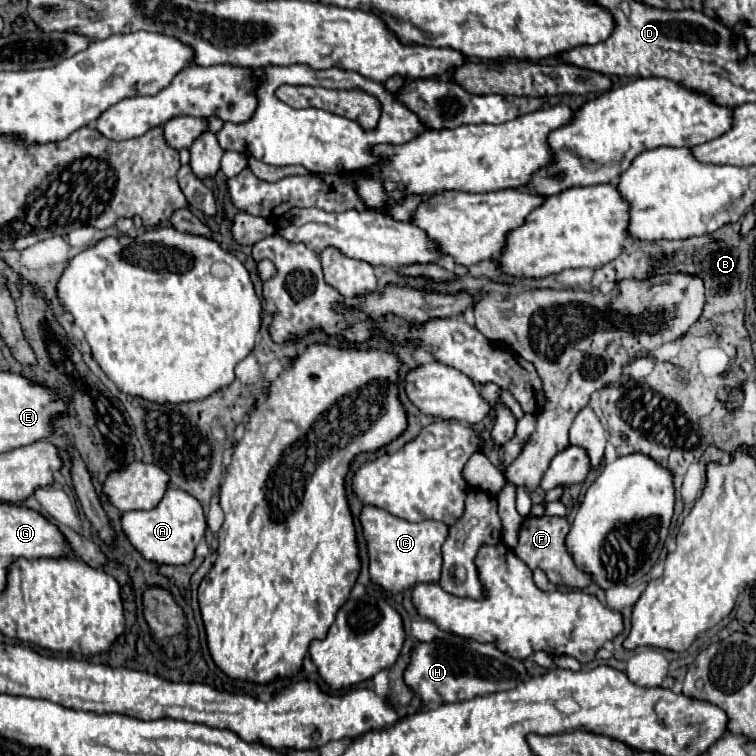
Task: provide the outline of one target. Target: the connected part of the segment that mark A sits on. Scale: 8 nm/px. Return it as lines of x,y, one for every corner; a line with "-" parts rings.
172,489
164,493
164,499
150,511
126,511
120,519
122,531
132,543
132,547
152,563
166,565
184,565
194,557
194,547
204,539
206,519
202,505
182,489

